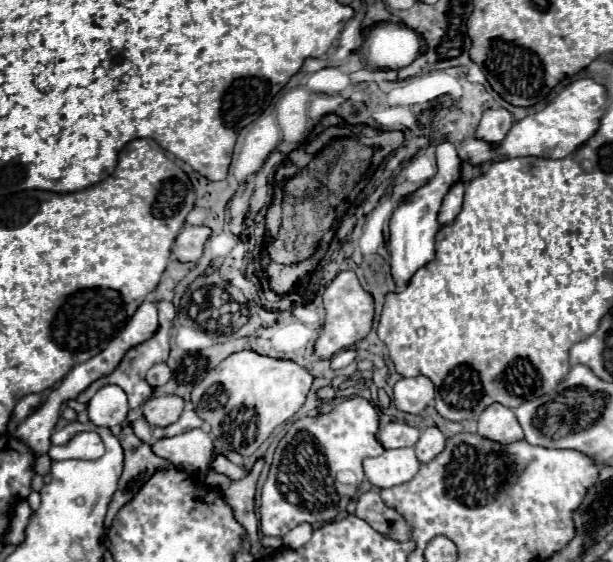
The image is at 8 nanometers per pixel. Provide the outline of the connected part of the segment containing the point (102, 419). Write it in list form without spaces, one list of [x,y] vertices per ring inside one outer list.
[[[102,386],[88,402],[88,418],[94,426],[118,426],[124,424],[128,414],[126,392],[120,386]]]

